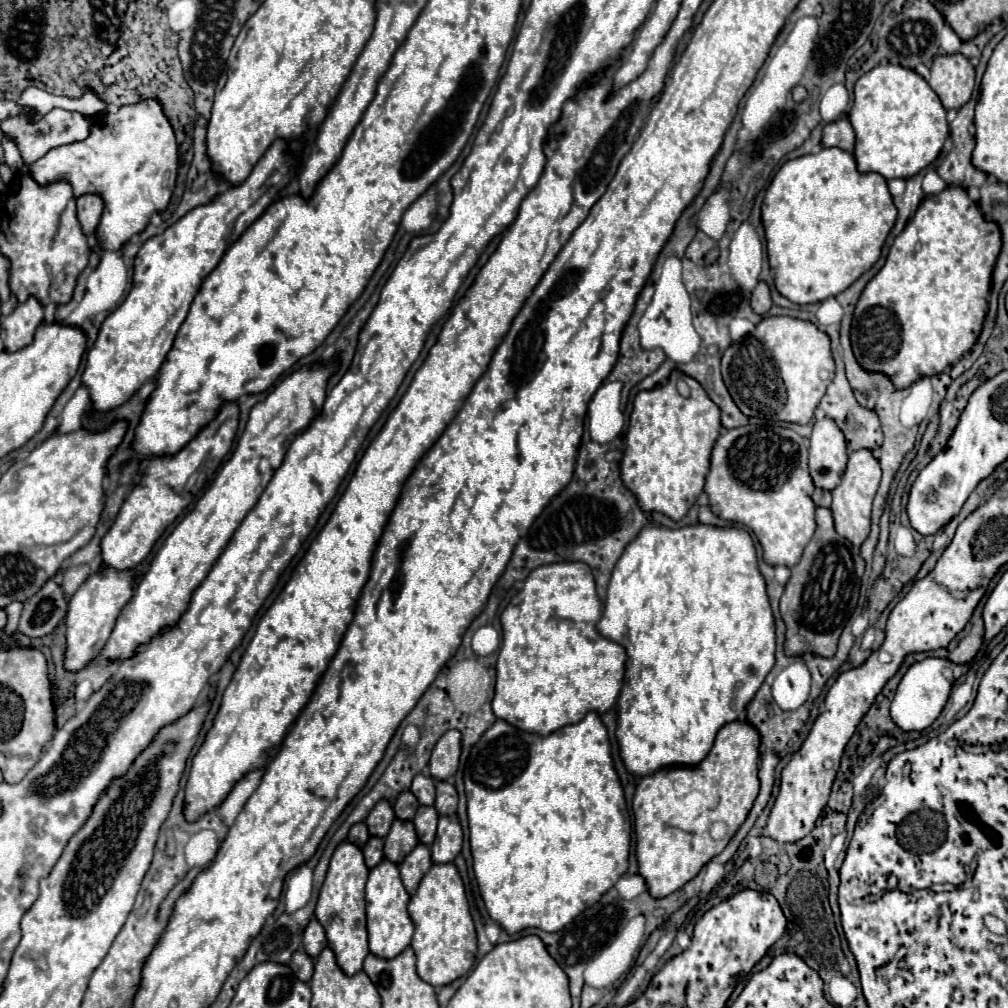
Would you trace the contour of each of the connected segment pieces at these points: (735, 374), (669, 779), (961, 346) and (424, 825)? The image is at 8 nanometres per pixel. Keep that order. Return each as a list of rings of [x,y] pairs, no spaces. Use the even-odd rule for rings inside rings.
[[[768,316],[754,332],[730,344],[722,354],[722,378],[742,414],[808,424],[826,386],[834,380],[830,338],[812,322],[790,316]]]
[[[730,722],[726,724],[710,750],[710,754],[698,766],[678,766],[678,768],[662,768],[656,774],[644,776],[636,786],[636,794],[632,800],[634,812],[634,832],[636,832],[636,858],[638,858],[638,874],[646,880],[650,896],[664,898],[676,890],[680,890],[688,880],[692,880],[704,864],[708,864],[716,854],[724,850],[728,840],[746,820],[760,788],[758,780],[758,746],[760,734],[748,722]],[[714,822],[724,822],[728,826],[728,834],[724,840],[712,840],[710,826]]]
[[[950,186],[944,192],[924,198],[914,218],[896,236],[886,264],[866,284],[852,318],[852,350],[858,364],[866,372],[886,374],[894,388],[908,388],[924,376],[942,374],[962,354],[966,354],[980,336],[984,314],[988,310],[990,276],[1000,254],[1002,240],[1000,228],[994,222],[986,222],[978,206],[968,194]]]
[[[420,806],[414,818],[418,842],[424,846],[430,846],[436,836],[436,824],[438,824],[438,812],[434,806]]]

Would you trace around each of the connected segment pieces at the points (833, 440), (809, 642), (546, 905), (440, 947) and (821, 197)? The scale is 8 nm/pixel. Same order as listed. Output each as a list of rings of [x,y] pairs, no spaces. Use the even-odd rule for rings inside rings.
[[[822,418],[814,422],[810,436],[810,476],[816,488],[834,490],[840,484],[848,460],[842,430],[834,420]]]
[[[816,508],[816,532],[808,542],[802,560],[792,568],[792,576],[780,598],[780,614],[786,624],[784,652],[788,656],[812,652],[830,658],[836,654],[838,638],[858,602],[862,574],[864,560],[860,554],[856,558],[850,542],[834,530],[832,512],[828,508]]]
[[[588,712],[578,724],[560,728],[550,736],[528,734],[504,720],[496,720],[474,744],[464,768],[464,784],[480,896],[490,918],[508,934],[524,928],[558,932],[596,904],[628,870],[632,824],[612,766],[608,732],[596,712]]]
[[[434,864],[410,898],[408,914],[414,922],[412,950],[416,952],[416,972],[432,986],[446,986],[466,976],[476,958],[476,932],[468,910],[462,878],[454,864]]]
[[[824,148],[820,154],[788,160],[770,182],[762,202],[762,226],[776,290],[794,304],[814,304],[844,292],[876,264],[894,220],[896,206],[888,192],[886,180],[872,172],[860,174],[850,152],[840,148]]]

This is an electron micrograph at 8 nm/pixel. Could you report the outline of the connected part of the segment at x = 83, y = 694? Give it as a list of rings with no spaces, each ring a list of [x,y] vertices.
[[[82,680],[82,682],[78,682],[76,684],[76,690],[74,690],[74,700],[76,702],[86,702],[88,700],[88,696],[92,696],[92,692],[94,692],[94,688],[92,688],[92,684],[90,684],[90,680]]]

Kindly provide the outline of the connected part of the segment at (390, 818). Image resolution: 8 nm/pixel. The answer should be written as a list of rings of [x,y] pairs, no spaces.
[[[380,800],[380,804],[376,804],[366,818],[370,836],[380,836],[380,838],[384,838],[388,834],[392,822],[394,822],[394,810],[386,800]]]

